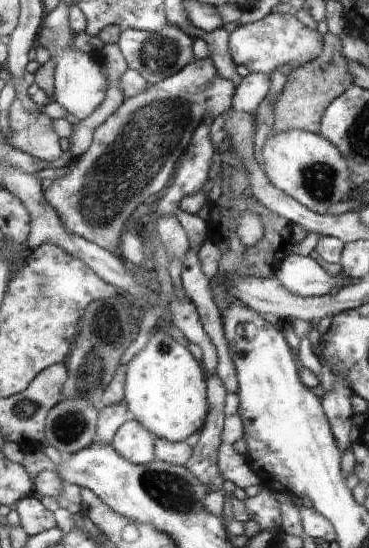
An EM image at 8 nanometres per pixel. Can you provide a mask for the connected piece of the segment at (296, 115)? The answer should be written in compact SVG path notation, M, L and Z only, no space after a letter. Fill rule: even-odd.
M329 32L324 36L325 42L321 54L309 64L295 68L287 75L284 88L277 94L273 103L274 124L271 134L279 134L291 128L319 134L324 111L331 106L333 100L339 98L353 85L353 76L349 74L347 68L341 37Z

